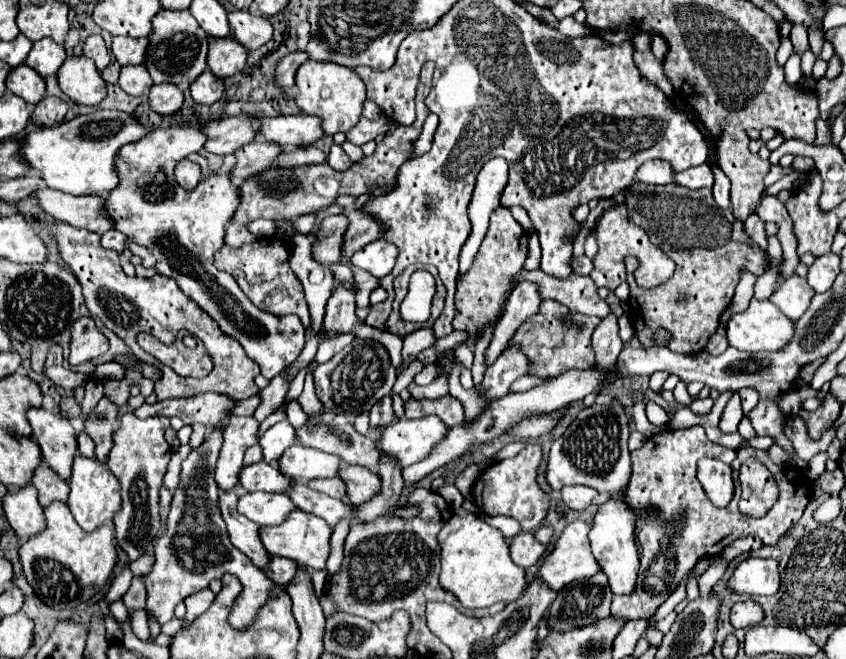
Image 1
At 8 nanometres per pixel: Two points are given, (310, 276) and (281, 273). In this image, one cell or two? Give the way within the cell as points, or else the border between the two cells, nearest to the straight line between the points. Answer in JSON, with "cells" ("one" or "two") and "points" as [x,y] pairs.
{"cells":"two","points":[[288,243],[290,267],[302,282],[305,299],[310,309],[312,317],[311,333]]}

